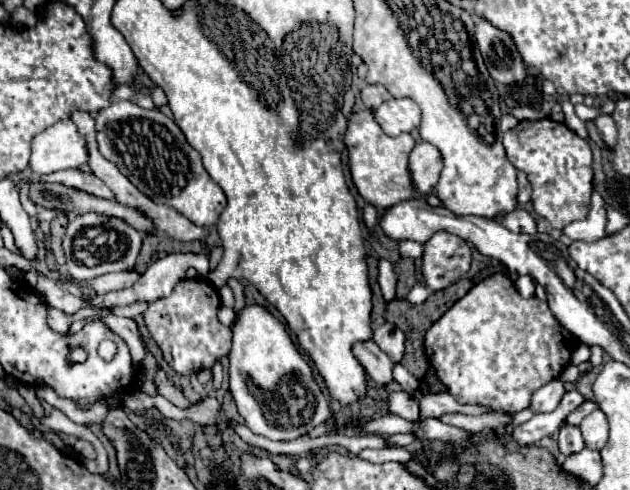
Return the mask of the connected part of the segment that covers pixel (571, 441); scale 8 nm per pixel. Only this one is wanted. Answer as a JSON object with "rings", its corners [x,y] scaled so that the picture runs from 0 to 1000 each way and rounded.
{"rings":[[[897,863],[887,880],[887,920],[894,929],[906,929],[906,924],[919,924],[925,912],[929,912],[929,904],[925,904],[919,871]]]}

